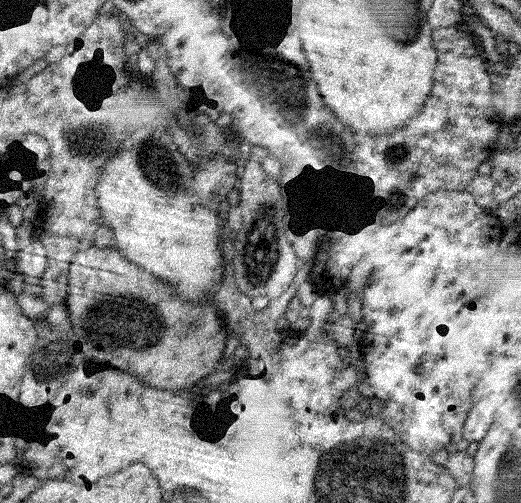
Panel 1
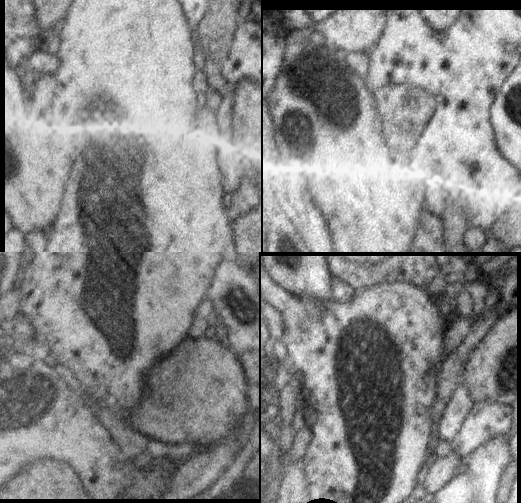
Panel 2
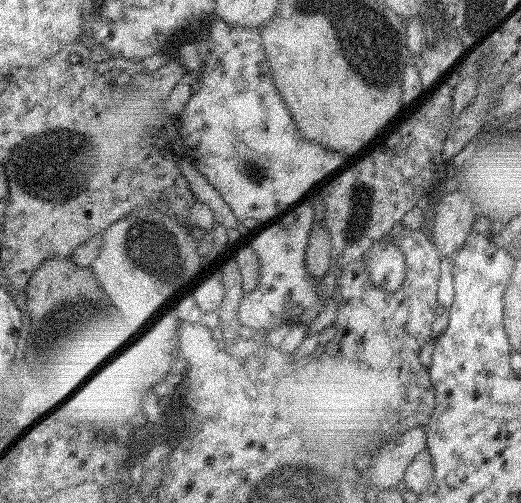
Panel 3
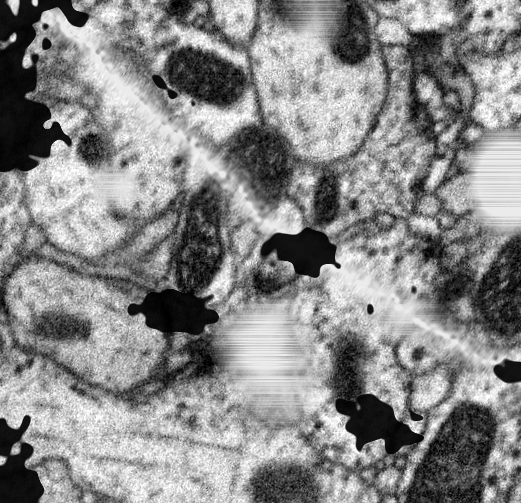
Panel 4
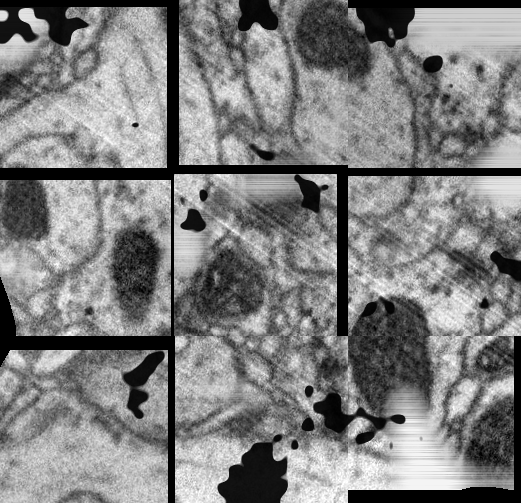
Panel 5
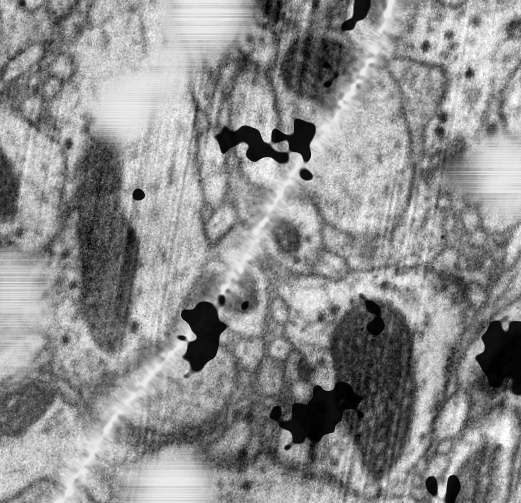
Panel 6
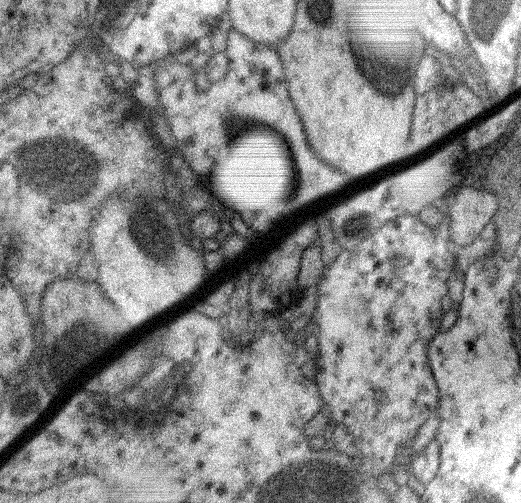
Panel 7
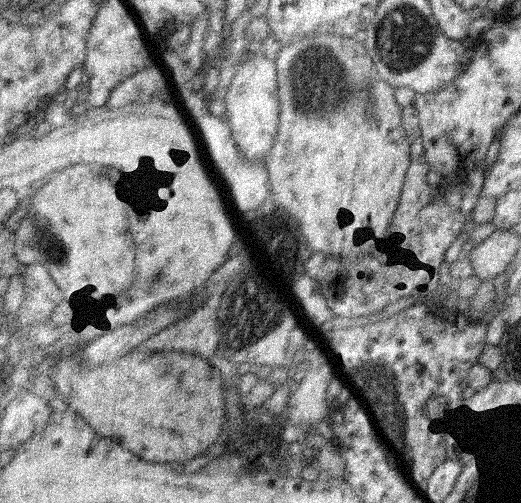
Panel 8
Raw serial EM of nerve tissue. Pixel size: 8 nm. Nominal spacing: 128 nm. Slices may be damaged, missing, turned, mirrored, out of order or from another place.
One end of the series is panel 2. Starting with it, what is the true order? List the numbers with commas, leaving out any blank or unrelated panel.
2, 6, 5, 8, 4, 1, 7, 3

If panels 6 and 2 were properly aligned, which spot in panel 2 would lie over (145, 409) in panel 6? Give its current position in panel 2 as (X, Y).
(148, 415)

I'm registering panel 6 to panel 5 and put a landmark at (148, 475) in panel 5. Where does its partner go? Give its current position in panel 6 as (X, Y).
(127, 456)

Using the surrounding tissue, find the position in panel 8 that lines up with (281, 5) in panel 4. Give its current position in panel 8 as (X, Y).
(301, 79)

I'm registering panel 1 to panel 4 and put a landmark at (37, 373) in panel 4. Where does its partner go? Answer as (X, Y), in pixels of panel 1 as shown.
(107, 380)

